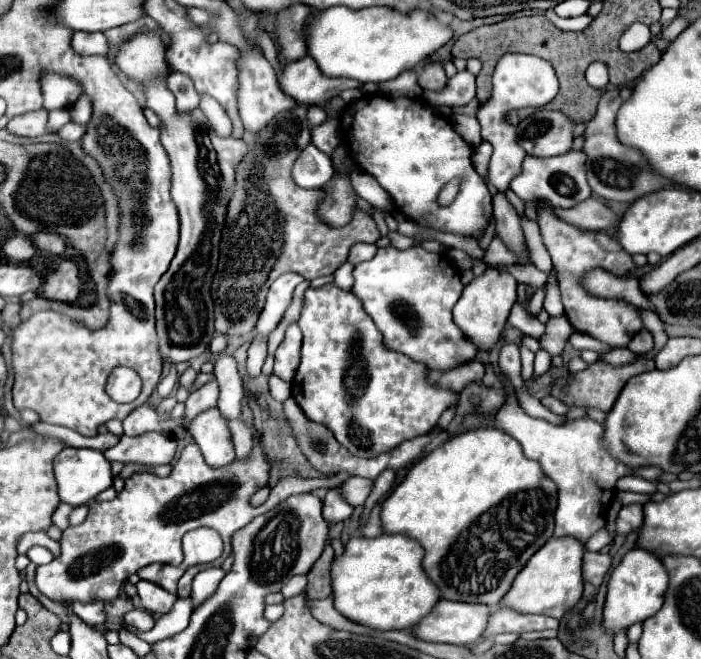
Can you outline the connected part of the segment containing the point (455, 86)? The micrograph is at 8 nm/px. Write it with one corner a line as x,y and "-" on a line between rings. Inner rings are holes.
461,71
447,81
447,85
439,91
423,91
423,99
431,105
465,105
475,97
475,75
469,71

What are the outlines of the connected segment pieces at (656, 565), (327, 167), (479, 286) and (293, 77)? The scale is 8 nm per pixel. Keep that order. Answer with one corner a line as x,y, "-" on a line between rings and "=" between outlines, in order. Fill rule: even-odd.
631,549
621,563
613,569
607,583
607,597
603,605
603,631
611,637
629,629
633,623
641,623
655,615
663,605
663,593
667,591
667,569
659,559
643,549
=
307,145
293,165
293,179
303,189
321,189
335,175
329,155
323,155
315,145
=
487,267
483,275
475,277
469,285
465,285
465,289
453,309
453,319
479,349
491,349
495,345
495,341
501,337
503,325
509,317
509,311
511,311
515,299
517,299
515,277
509,271
499,271
497,267
=
309,55
299,61
293,61
291,65
285,65
277,79
281,91
301,105
323,105
345,89
361,87
361,83
357,81
323,77
323,73
319,73
319,67
315,65
315,61
311,61

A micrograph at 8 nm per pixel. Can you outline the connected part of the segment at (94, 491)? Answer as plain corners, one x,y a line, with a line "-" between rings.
65,447
63,453
59,453
53,459
53,473
57,481
57,493
63,503
69,503
71,507
85,505
93,501
101,491
113,485
113,475
111,475
111,465
103,457
101,451
95,449
73,449

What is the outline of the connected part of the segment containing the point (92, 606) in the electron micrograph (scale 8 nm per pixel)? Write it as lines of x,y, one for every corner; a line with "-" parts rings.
75,601
71,605
71,609
87,625
105,623
105,611
103,611
103,603
101,601
95,601
95,603
79,603
79,601

